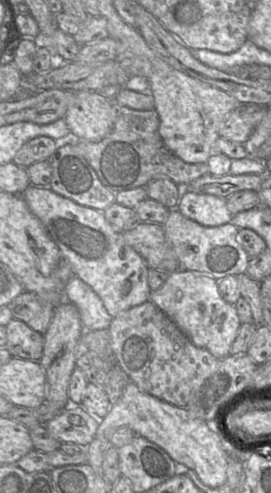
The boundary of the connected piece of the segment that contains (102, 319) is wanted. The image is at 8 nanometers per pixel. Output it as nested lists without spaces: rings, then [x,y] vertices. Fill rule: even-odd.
[[[77,276],[67,282],[65,299],[78,309],[85,330],[94,331],[110,327],[113,317],[92,288]]]

